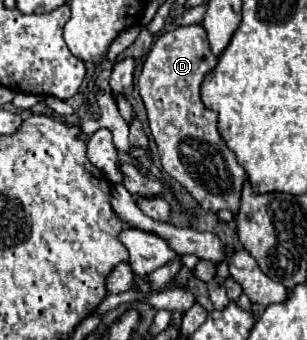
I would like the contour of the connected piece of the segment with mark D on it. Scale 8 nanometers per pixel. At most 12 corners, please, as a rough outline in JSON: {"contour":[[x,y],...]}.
{"contour":[[201,24],[155,40],[137,86],[165,172],[237,214],[245,170],[199,84]]}

